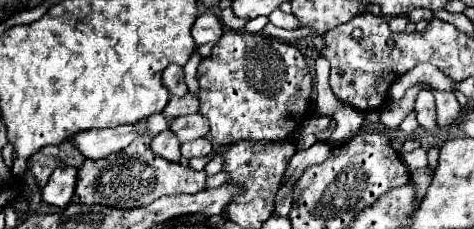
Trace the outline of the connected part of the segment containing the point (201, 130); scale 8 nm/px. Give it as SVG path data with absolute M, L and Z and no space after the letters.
M190 114L190 116L178 116L170 120L170 130L178 136L180 142L190 142L190 140L208 136L210 126L208 126L206 116Z

